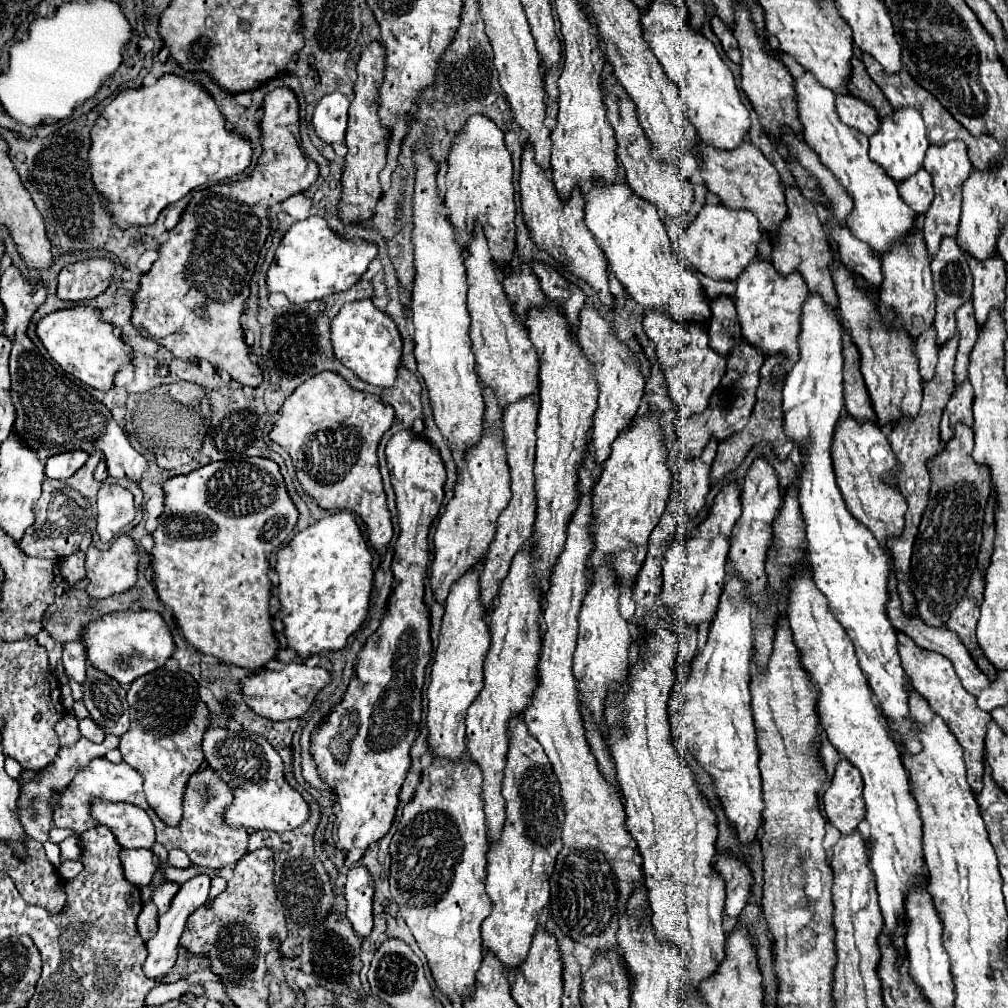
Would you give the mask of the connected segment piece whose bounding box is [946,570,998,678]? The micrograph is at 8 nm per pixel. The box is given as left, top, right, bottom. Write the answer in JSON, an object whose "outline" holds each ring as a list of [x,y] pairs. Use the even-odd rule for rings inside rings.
{"outline":[[[976,570],[974,576],[970,578],[970,584],[968,584],[968,590],[966,590],[962,602],[952,610],[950,620],[946,622],[946,628],[960,636],[962,644],[966,644],[966,648],[972,654],[978,668],[988,678],[996,678],[996,674],[998,674],[996,668],[984,658],[984,654],[976,642],[976,622],[980,618],[978,606],[982,604],[982,592],[984,592],[984,580],[982,580],[982,574]]]}

